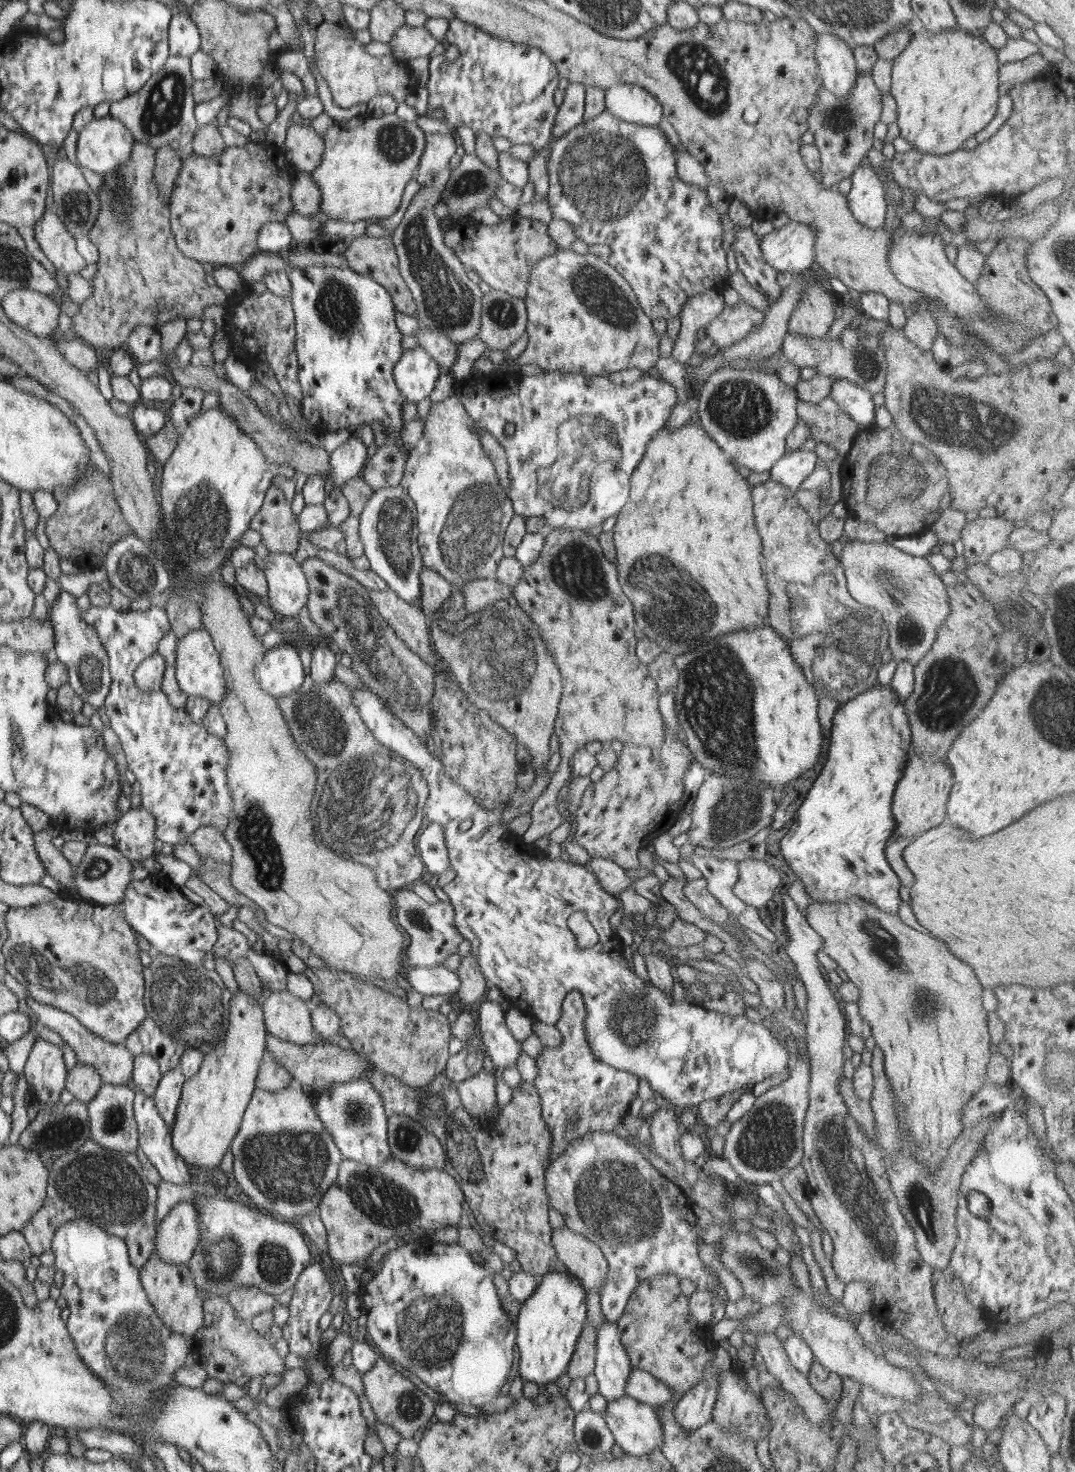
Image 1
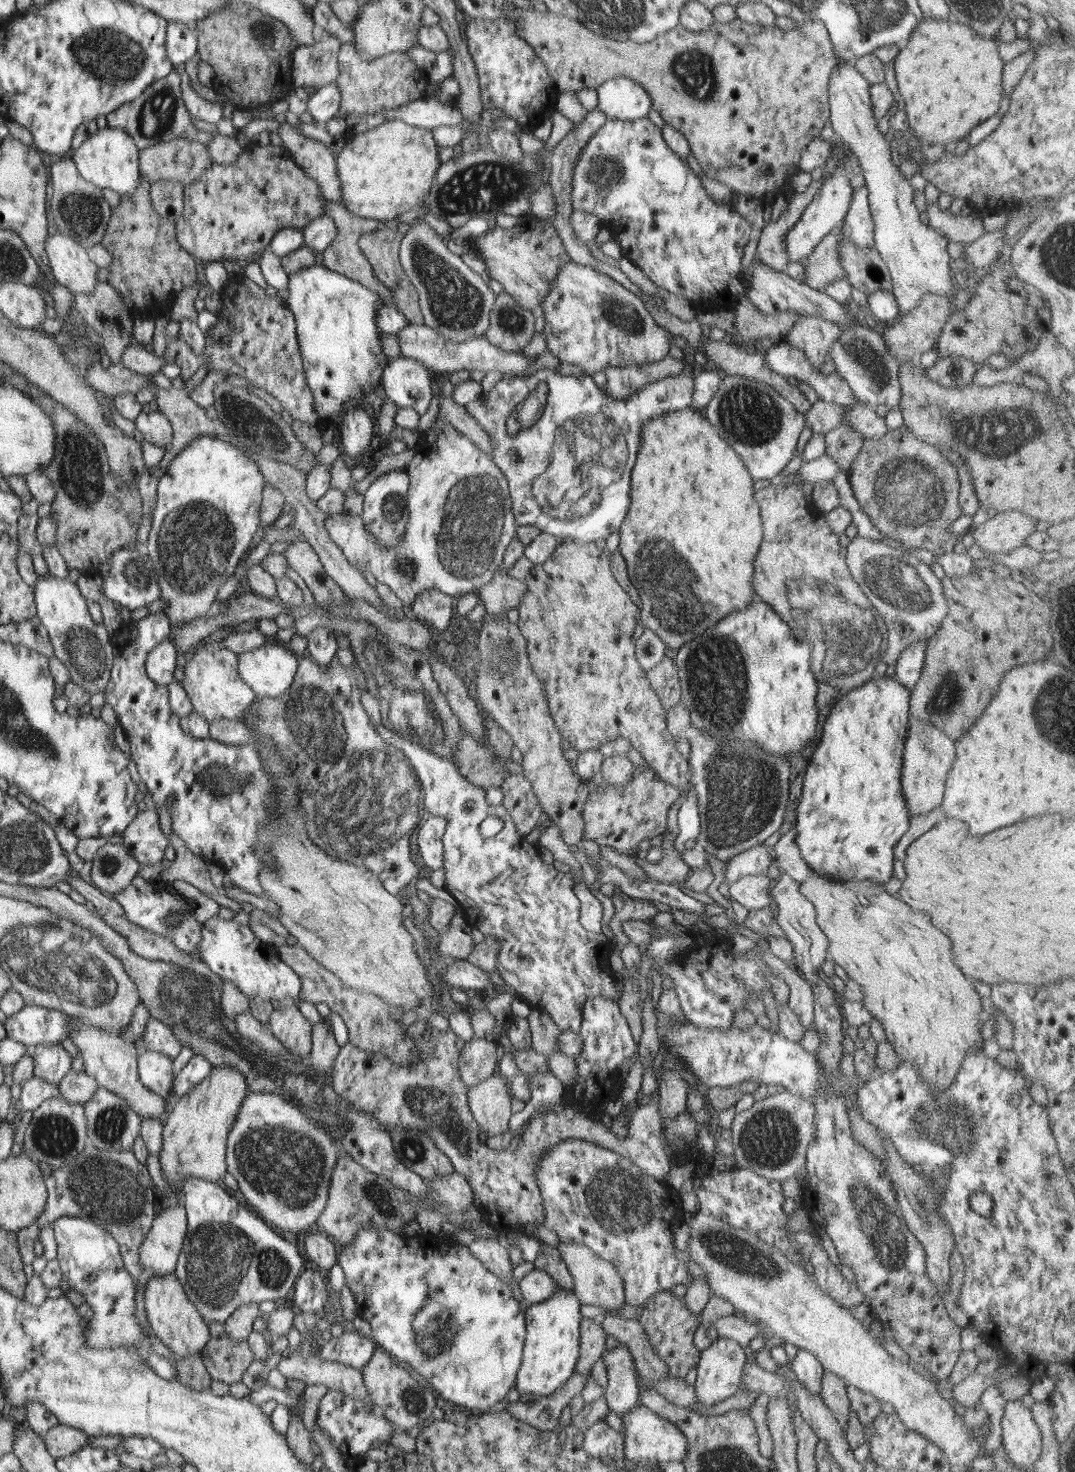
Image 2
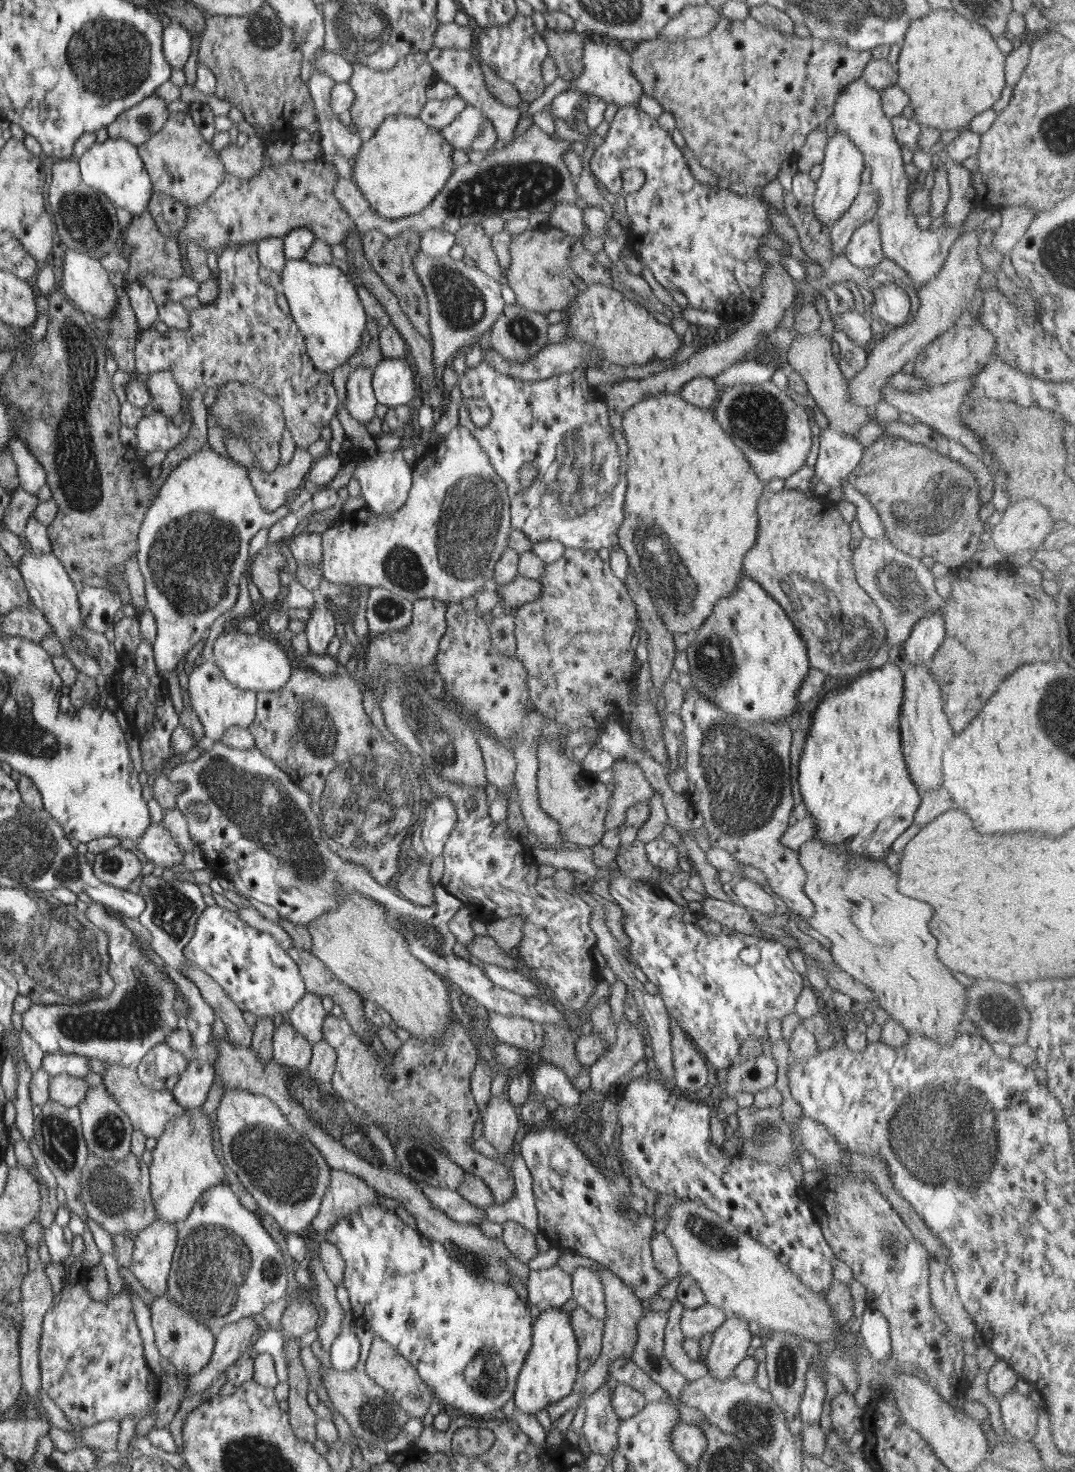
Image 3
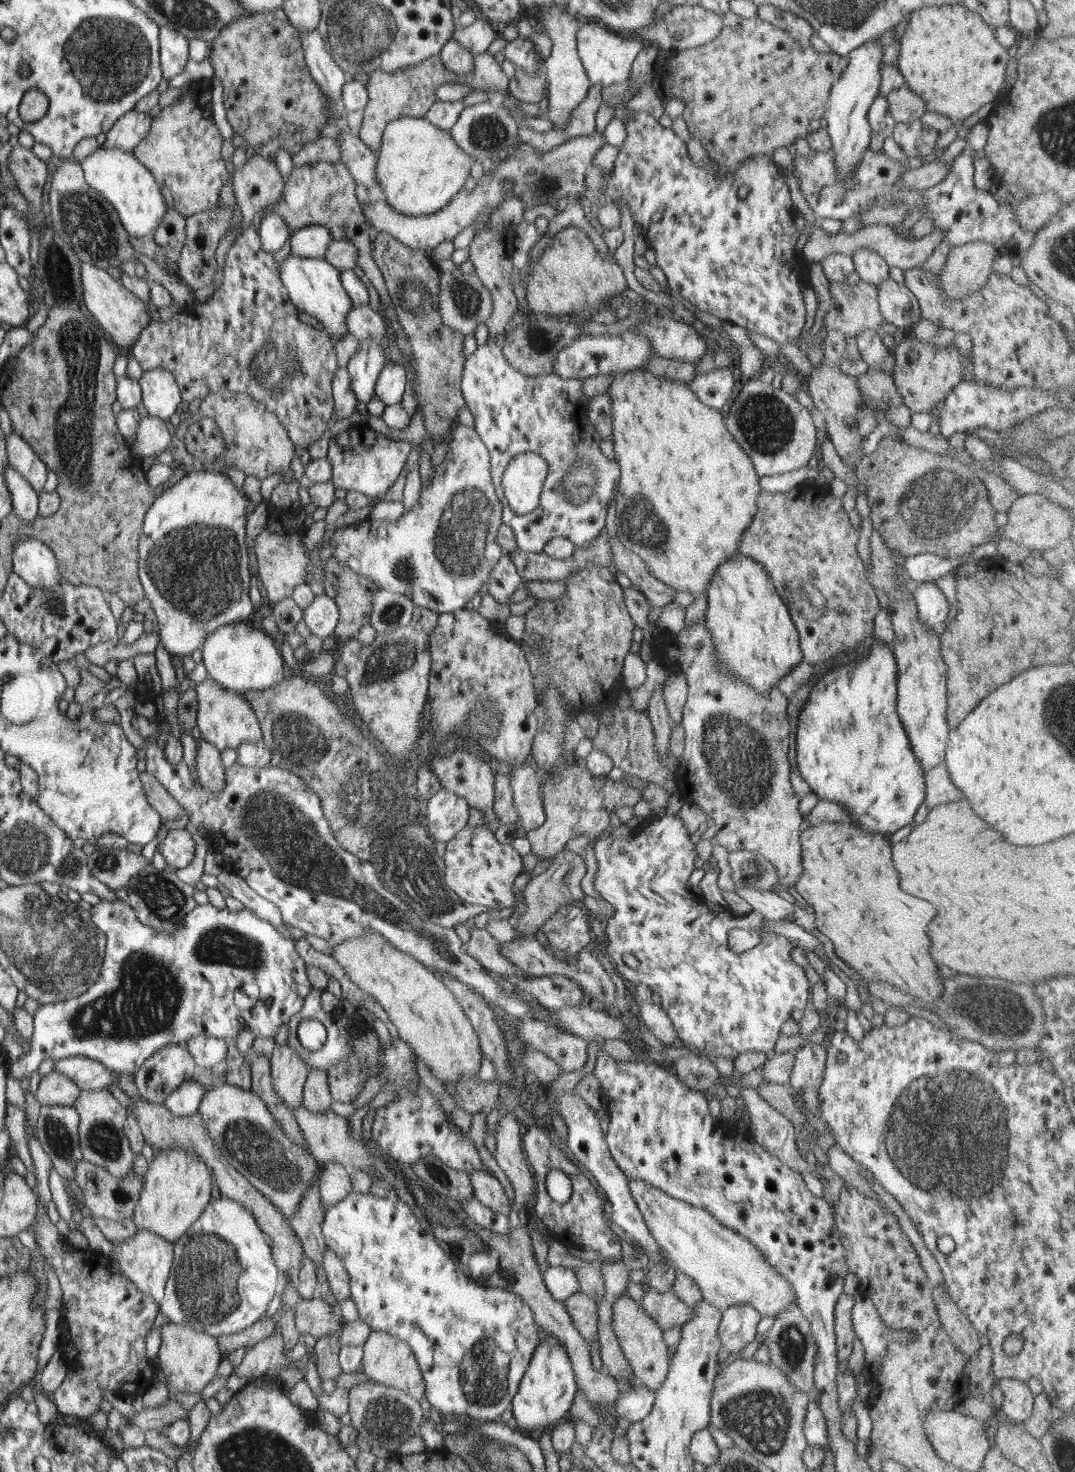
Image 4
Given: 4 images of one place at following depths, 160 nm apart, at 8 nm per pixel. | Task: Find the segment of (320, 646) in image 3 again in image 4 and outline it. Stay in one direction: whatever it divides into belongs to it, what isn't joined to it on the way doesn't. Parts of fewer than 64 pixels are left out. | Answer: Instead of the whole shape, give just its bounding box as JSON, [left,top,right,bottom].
[303,593,339,639]

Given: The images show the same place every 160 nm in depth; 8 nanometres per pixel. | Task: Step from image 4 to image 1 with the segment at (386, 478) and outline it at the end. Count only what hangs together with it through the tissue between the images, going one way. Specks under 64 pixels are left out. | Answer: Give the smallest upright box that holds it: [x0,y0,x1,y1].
[359,485,423,604]

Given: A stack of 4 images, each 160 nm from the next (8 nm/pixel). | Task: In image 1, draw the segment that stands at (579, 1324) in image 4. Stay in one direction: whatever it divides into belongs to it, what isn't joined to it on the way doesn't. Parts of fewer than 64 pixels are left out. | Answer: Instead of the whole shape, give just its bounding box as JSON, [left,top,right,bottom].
[567,1324,597,1378]

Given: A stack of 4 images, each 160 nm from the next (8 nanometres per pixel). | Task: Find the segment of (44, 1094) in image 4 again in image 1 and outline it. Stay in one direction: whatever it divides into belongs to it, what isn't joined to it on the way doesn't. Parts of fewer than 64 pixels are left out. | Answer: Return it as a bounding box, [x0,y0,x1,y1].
[65,1063,101,1104]

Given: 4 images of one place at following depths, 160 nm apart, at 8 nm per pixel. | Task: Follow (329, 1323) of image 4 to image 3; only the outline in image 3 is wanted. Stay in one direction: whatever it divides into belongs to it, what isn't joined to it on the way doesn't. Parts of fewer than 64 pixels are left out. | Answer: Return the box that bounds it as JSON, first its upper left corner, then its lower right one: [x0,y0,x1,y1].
[280,1302,318,1337]

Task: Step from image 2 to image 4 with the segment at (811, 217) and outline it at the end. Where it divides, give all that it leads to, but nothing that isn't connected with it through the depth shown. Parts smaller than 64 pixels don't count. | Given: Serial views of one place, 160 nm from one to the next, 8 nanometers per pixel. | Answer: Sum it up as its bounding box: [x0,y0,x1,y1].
[824,40,882,183]

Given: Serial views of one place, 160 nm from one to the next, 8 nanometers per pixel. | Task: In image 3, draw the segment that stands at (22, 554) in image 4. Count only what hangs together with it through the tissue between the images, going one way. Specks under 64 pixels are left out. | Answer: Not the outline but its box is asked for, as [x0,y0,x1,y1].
[17,547,121,678]

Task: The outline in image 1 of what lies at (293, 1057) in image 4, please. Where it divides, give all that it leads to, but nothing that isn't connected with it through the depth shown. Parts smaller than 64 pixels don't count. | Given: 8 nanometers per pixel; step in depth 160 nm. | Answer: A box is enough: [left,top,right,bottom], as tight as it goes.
[263,991,322,1045]

